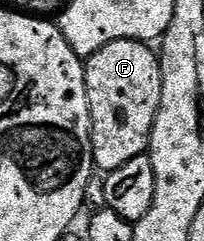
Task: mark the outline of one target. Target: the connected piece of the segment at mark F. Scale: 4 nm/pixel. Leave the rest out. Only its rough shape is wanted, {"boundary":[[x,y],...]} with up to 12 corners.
{"boundary":[[120,39],[85,61],[93,160],[149,149],[161,59]]}

